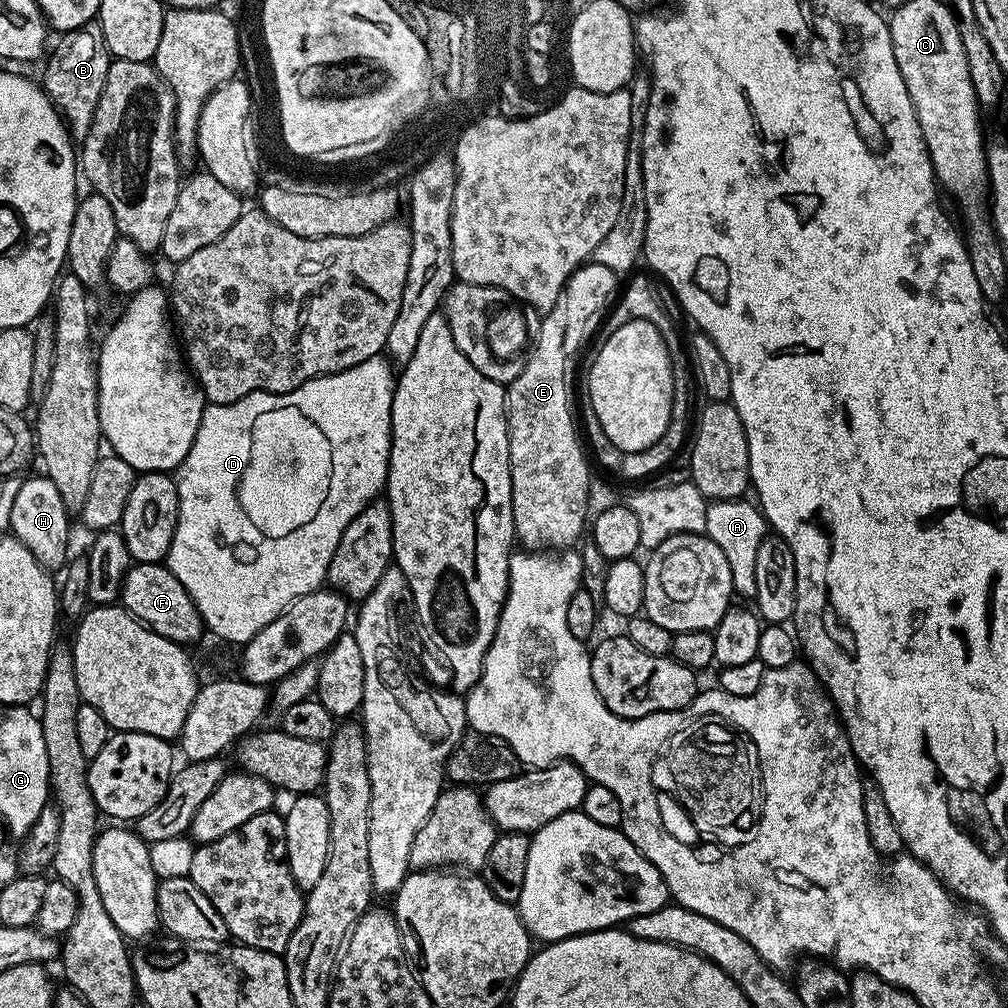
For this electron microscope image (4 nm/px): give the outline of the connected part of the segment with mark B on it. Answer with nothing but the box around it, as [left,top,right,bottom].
[42,22,110,142]

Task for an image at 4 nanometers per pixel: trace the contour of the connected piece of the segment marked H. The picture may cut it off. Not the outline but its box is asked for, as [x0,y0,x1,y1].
[10,474,70,574]

